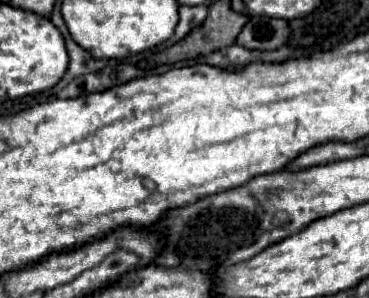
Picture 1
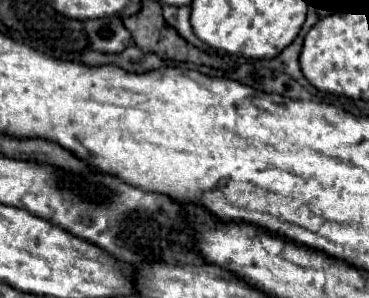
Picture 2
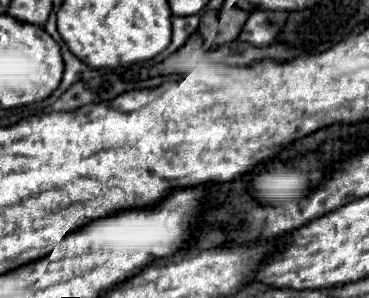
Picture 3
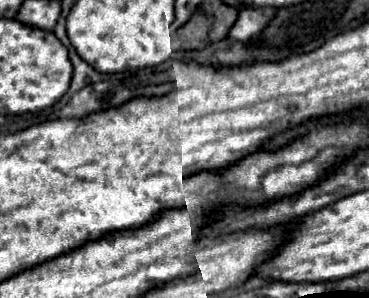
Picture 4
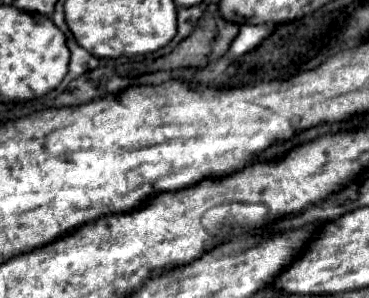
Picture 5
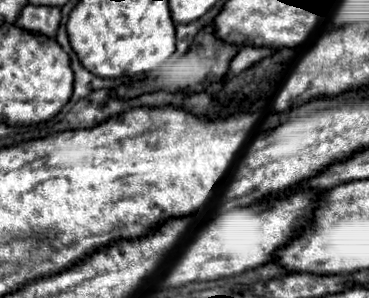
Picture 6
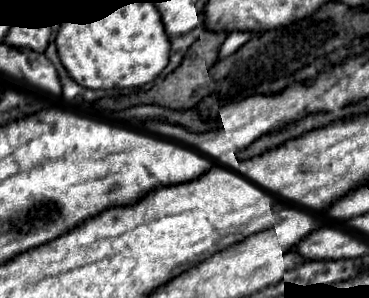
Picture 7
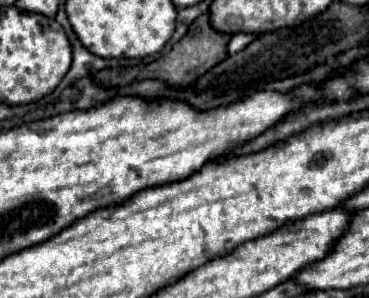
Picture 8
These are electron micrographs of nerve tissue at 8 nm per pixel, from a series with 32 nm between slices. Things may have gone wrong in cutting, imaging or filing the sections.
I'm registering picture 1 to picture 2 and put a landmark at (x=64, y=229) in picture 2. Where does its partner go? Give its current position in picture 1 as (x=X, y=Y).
(x=304, y=229)

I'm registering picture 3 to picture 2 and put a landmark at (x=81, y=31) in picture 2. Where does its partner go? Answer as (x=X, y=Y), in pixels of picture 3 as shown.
(x=293, y=22)

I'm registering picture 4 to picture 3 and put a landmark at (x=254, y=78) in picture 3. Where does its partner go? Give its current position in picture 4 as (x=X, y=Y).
(x=245, y=73)

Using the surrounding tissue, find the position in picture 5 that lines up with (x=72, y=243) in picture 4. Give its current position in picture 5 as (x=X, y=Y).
(x=69, y=229)

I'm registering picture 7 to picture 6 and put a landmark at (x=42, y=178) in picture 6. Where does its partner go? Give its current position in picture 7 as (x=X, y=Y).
(x=51, y=154)

